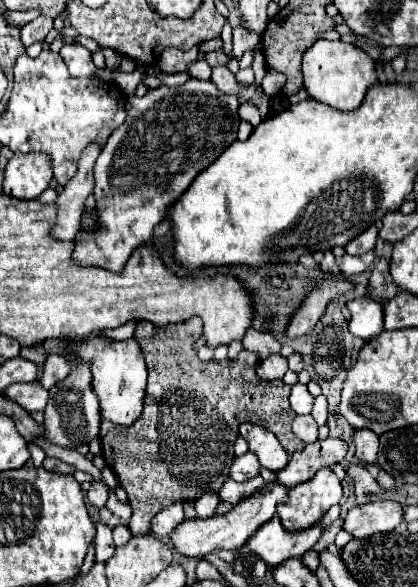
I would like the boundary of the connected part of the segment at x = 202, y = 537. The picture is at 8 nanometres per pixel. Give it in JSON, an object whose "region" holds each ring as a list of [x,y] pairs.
{"region":[[[269,482],[265,484],[259,492],[255,492],[255,496],[249,496],[247,500],[239,502],[229,514],[225,516],[211,516],[211,518],[195,518],[195,520],[185,520],[181,522],[173,532],[171,532],[171,542],[173,548],[189,558],[197,558],[203,560],[207,554],[227,548],[231,552],[239,550],[247,538],[251,536],[251,532],[255,532],[261,524],[265,524],[267,520],[271,520],[275,516],[275,508],[283,502],[287,502],[287,488],[283,488],[283,484],[275,484]]]}

